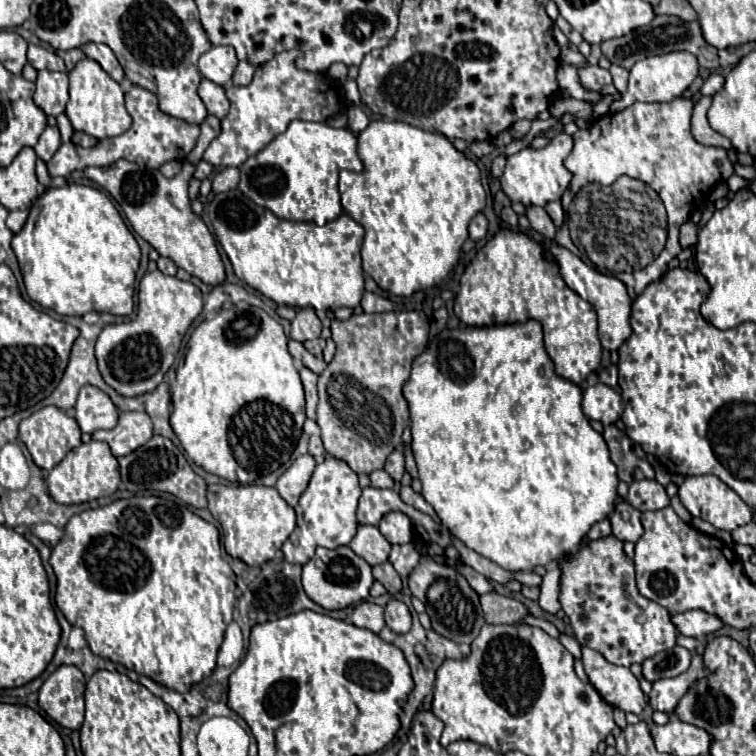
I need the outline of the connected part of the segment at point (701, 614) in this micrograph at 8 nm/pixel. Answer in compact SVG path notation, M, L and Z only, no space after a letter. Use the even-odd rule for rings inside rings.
M692 609L686 613L672 615L672 621L682 635L688 635L694 639L704 639L724 627L724 623L716 615L710 615L702 609Z

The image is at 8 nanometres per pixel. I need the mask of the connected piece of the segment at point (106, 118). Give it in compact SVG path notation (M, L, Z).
M82 59L68 73L70 75L70 101L66 105L66 115L76 131L84 131L96 139L116 137L130 127L130 115L124 107L124 93L120 85L94 61Z

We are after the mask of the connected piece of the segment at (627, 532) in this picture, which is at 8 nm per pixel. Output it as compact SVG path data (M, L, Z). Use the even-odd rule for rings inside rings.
M620 501L620 503L616 505L614 513L610 515L610 521L612 521L612 533L614 533L620 541L632 541L632 543L636 543L636 541L642 537L642 533L644 533L642 523L640 523L640 511L636 511L636 509L634 509L630 503L626 503L626 501ZM622 511L630 511L630 521L624 521L624 519L620 517Z

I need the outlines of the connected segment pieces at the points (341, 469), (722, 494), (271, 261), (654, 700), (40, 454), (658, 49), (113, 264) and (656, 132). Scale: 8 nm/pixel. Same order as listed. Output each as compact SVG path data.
M326 457L314 471L308 489L302 493L300 503L296 505L296 531L290 533L282 551L288 561L304 565L314 557L318 545L326 549L336 549L340 545L348 545L356 533L356 505L360 499L358 475L350 469L350 465L336 457Z
M700 475L700 477L686 477L684 483L678 489L680 501L682 505L690 511L690 515L694 517L702 517L706 521L710 521L716 529L724 529L724 531L734 531L740 525L746 525L752 521L752 511L748 509L748 505L740 499L740 495L730 489L724 481L720 481L716 475Z
M230 189L214 195L208 203L208 217L236 277L274 303L298 309L314 307L316 311L334 311L338 307L354 309L360 305L364 293L360 259L364 227L350 215L342 213L324 227L286 221L254 205L238 193L238 189Z
M694 655L694 663L690 665L690 669L678 677L672 679L662 679L652 683L652 693L650 693L650 705L654 711L664 711L668 715L674 713L676 705L680 703L680 699L684 697L684 693L698 681L708 677L710 671L704 665L702 655Z
M54 405L42 407L40 411L32 413L30 417L26 417L20 423L20 441L24 441L24 445L28 447L34 463L46 471L50 471L54 465L58 465L66 457L68 451L78 447L82 443L80 437L82 437L82 431L78 427L76 419Z
M660 15L650 25L634 29L632 33L624 35L624 37L602 41L600 47L602 47L602 55L612 65L618 65L618 67L624 67L624 69L630 69L640 59L646 59L646 57L652 57L652 55L662 55L662 53L672 53L672 51L690 51L698 59L700 67L718 69L718 51L704 41L698 21L686 23L686 21L672 17L672 15Z
M64 185L44 191L38 199L38 205L40 211L32 215L22 231L12 239L12 249L16 253L28 297L60 315L82 317L90 311L112 313L120 317L132 315L140 247L112 201L96 187Z
M676 97L670 103L632 103L630 107L626 107L620 113L608 113L602 115L598 119L594 119L586 129L578 129L572 139L574 139L574 149L566 159L566 167L568 171L574 175L570 181L570 187L566 189L566 193L562 195L561 204L564 209L569 208L574 193L578 193L578 189L582 185L588 183L602 183L602 185L612 185L620 175L630 175L634 179L646 181L662 199L666 211L668 211L668 241L666 241L666 249L662 251L662 257L658 257L658 261L652 261L646 269L640 269L638 273L622 273L622 283L628 287L628 295L634 299L638 297L646 285L650 285L652 281L658 281L664 271L668 269L668 263L682 251L680 241L678 241L678 233L680 233L680 225L688 221L690 213L698 207L704 205L710 191L718 185L719 181L726 181L732 173L734 167L728 159L728 151L722 147L706 147L702 143L698 143L692 133L690 133L690 115L694 109L694 101L688 97Z

